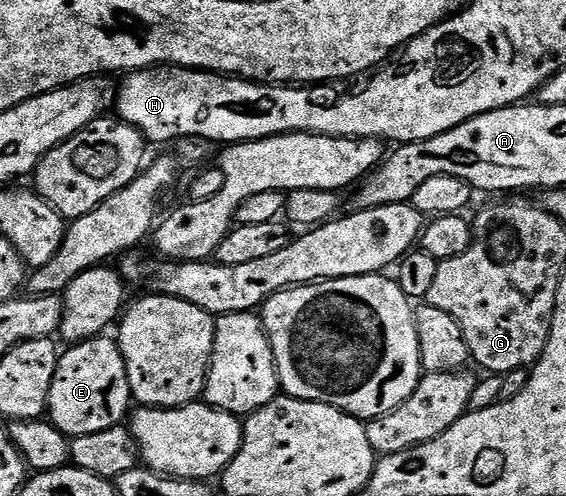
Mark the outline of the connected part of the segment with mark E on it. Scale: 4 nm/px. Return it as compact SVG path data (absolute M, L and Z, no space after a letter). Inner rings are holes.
M96 337L85 339L78 345L68 346L59 356L59 364L53 373L53 385L49 385L49 401L46 414L49 422L68 437L85 433L101 433L101 429L120 426L128 418L133 407L131 386L127 376L127 366L114 338Z

